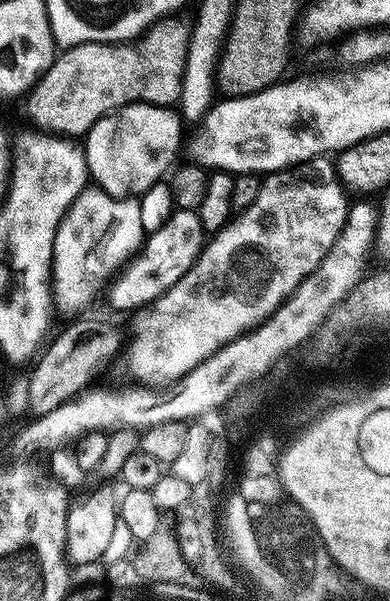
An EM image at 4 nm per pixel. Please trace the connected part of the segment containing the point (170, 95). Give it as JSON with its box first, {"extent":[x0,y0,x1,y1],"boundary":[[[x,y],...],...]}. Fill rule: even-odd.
{"extent":[24,18,190,138],"boundary":[[[166,18],[131,42],[63,49],[26,93],[24,112],[36,127],[33,129],[61,138],[80,138],[104,115],[127,104],[175,105],[180,98],[190,28],[187,23],[173,22]]]}

